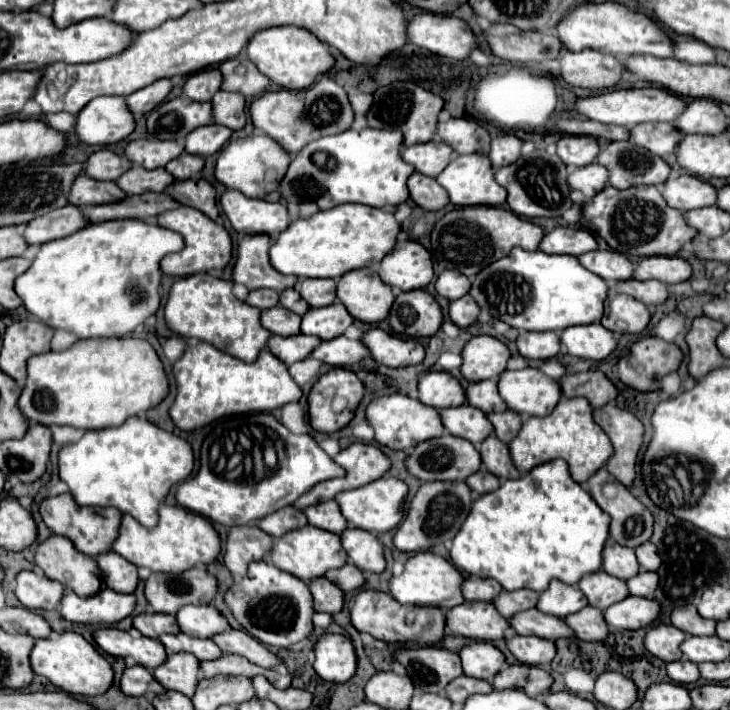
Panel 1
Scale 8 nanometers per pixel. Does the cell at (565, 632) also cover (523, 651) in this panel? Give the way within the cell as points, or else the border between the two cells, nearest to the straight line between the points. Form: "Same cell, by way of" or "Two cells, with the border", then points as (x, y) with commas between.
Two cells, with the border (517, 634), (523, 636), (542, 637), (542, 639), (549, 639), (555, 642)

